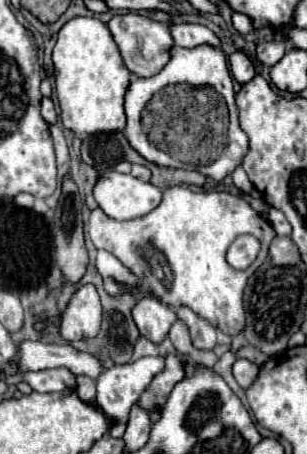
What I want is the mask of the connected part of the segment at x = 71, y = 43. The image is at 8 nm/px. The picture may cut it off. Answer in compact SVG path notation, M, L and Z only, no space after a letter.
M93 16L71 18L57 36L53 48L55 86L61 106L61 122L75 134L117 132L125 126L123 96L129 88L131 72L127 70L107 24Z

